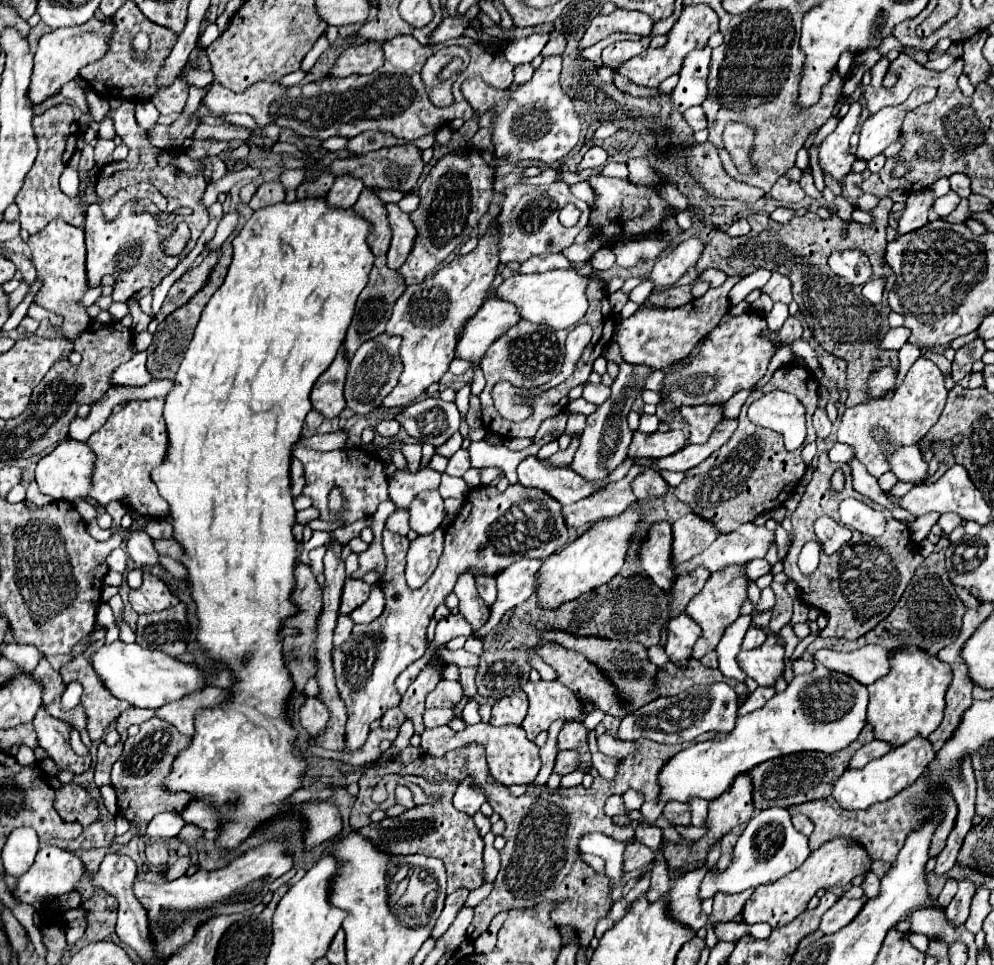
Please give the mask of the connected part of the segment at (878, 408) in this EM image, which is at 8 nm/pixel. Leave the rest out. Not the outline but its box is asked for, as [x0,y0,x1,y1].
[838,356,946,478]

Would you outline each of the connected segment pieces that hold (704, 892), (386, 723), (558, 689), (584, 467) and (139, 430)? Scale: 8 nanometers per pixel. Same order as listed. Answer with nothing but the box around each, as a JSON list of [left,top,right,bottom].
[[698,808,810,902],[382,708,406,728],[522,682,582,740],[570,362,654,482],[86,400,170,520]]

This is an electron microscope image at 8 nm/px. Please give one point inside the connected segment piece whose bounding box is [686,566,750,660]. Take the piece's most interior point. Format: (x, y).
(717, 605)

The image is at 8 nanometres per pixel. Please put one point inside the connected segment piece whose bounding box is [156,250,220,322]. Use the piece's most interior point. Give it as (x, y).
(194, 280)

